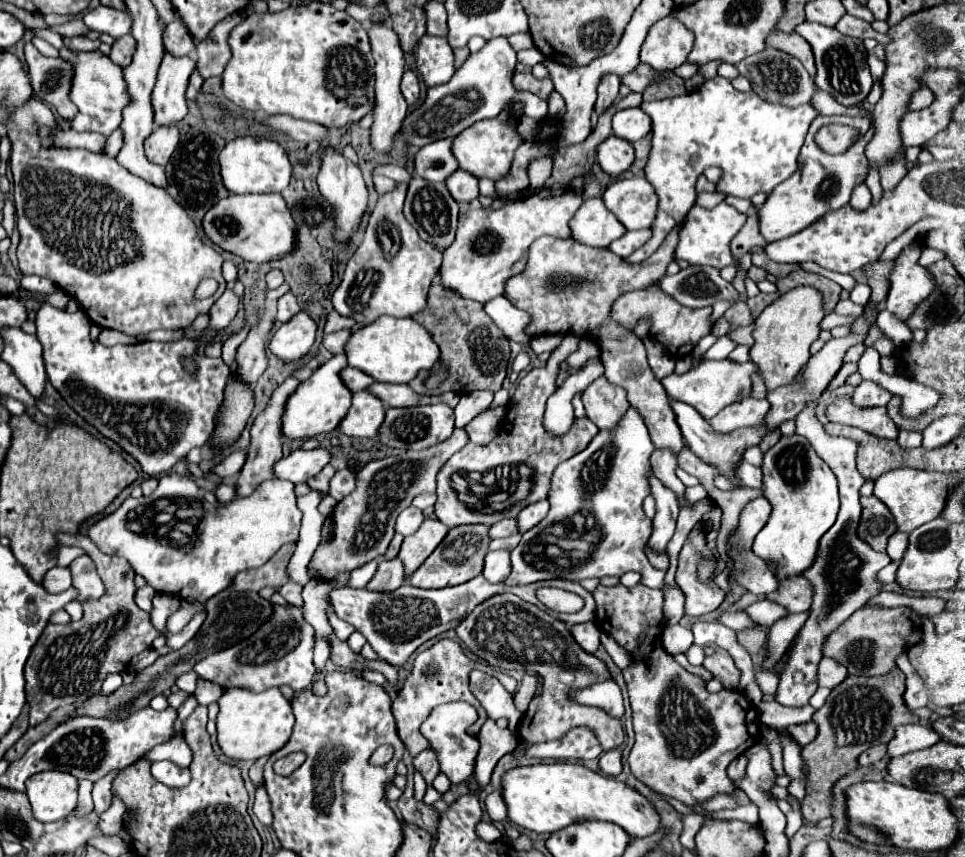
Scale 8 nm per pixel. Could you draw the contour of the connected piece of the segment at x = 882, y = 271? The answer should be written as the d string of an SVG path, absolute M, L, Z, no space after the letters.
M894 260L872 262L870 266L864 266L858 274L858 280L864 280L872 288L870 300L880 306L882 306L882 298L886 298L886 278L890 274L890 266L894 266Z

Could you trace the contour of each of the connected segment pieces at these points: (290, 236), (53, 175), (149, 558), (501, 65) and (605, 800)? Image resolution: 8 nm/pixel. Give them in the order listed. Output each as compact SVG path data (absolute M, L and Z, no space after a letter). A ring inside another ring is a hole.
M230 194L222 202L218 202L218 206L206 212L202 226L206 236L214 244L248 262L262 264L280 260L296 248L298 226L290 214L286 200L280 194Z
M30 98L26 104L22 106L12 106L8 108L8 138L12 142L10 146L10 170L14 176L14 206L16 206L16 226L20 230L20 244L18 244L18 266L22 274L36 274L36 276L44 276L50 278L58 288L64 288L72 298L76 298L80 302L80 306L84 308L84 312L90 316L90 320L102 328L112 328L112 330L120 330L126 332L130 336L146 336L152 330L158 328L186 328L194 322L194 318L200 312L208 312L210 306L222 296L222 292L226 290L226 282L222 278L222 256L220 252L216 252L210 244L202 242L202 238L198 236L198 228L192 222L192 218L186 214L186 210L182 210L182 206L178 206L178 202L174 202L174 198L170 198L170 194L158 186L150 186L148 182L142 182L142 178L130 174L128 170L124 170L124 166L120 166L114 158L108 158L106 154L94 154L88 150L76 150L76 148L56 148L56 146L42 146L42 138L40 138L40 128L46 126L50 130L50 136L54 136L54 132L58 130L58 120L54 116L54 112L50 110L50 106L46 106L44 102L40 102L38 98ZM204 278L214 278L218 282L218 290L214 296L206 298L206 300L194 300L194 290L200 284L200 280Z
M168 472L160 476L158 488L150 496L142 498L128 496L116 512L94 522L88 528L88 536L96 542L96 546L104 554L126 558L134 568L134 572L140 574L156 592L180 594L206 602L214 594L228 588L238 572L262 566L278 552L282 544L296 542L300 530L300 518L302 514L296 506L294 484L288 480L266 480L254 490L254 494L246 498L236 498L230 504L220 506L214 492L198 488L190 476ZM168 534L192 534L192 540L180 544L174 542Z
M500 36L500 38L488 40L488 44L480 52L472 54L462 64L462 68L456 70L450 82L438 84L426 90L424 102L416 106L412 112L408 112L398 136L406 144L422 148L440 138L454 138L478 120L496 118L504 110L504 106L514 100L520 100L524 104L526 116L544 118L548 114L548 104L530 92L518 92L512 86L514 70L516 70L516 52L508 44L508 38Z
M554 762L518 766L506 772L502 788L508 806L508 818L516 826L534 832L556 832L584 820L614 822L622 826L632 838L650 836L660 828L660 816L656 814L654 804L644 794L610 776L592 772L582 764Z

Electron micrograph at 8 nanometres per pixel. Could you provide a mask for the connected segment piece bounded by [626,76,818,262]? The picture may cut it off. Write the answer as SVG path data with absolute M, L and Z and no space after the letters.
M720 76L706 80L696 92L658 102L642 102L640 108L652 118L652 150L646 164L646 178L656 186L660 204L650 242L626 256L626 262L646 260L674 224L686 216L690 206L694 206L696 178L708 166L720 166L724 170L718 182L718 190L724 194L740 198L752 198L756 192L770 194L798 170L798 154L808 126L818 116L810 104L796 108L772 104L754 92L734 90Z

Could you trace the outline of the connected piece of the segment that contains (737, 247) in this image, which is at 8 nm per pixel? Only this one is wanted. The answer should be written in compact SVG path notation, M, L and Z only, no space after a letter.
M752 206L750 212L748 212L748 222L744 224L744 228L736 234L736 238L732 240L732 252L734 256L740 260L742 254L746 250L750 250L754 244L766 244L766 240L762 238L760 234L760 228L758 228L758 206Z

